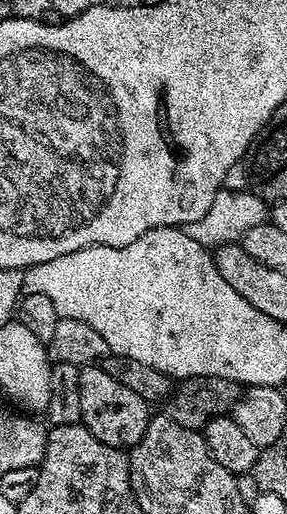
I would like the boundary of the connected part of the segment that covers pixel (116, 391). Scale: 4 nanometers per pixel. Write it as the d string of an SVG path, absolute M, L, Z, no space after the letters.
M99 364L79 366L79 371L78 403L80 404L80 421L91 431L94 439L98 439L115 449L131 450L132 446L142 439L142 435L148 426L150 420L149 402L144 401L142 395L134 395L134 391L130 391L130 387L122 387L122 383L118 383L118 379L114 379L114 375L110 375Z

